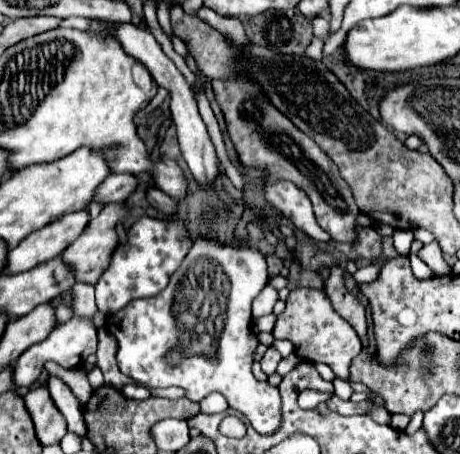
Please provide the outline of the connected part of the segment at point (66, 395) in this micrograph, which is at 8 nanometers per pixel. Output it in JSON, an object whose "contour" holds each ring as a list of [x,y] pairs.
{"contour":[[[50,376],[48,378],[48,390],[50,390],[54,404],[64,414],[64,418],[68,422],[68,430],[84,436],[86,434],[86,422],[84,422],[84,414],[82,414],[82,404],[78,402],[78,398],[70,390],[70,386],[64,384],[64,380],[60,380],[58,376]]]}

